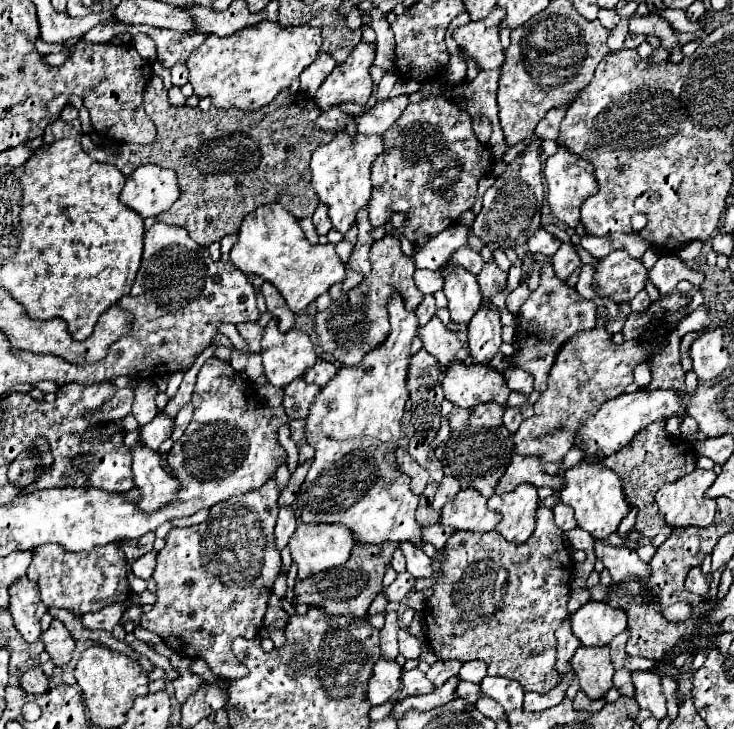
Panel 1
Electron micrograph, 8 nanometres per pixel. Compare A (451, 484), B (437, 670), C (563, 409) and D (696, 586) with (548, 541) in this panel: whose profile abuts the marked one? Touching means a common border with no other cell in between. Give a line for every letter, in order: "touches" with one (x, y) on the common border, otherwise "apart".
A: apart
B: touches (451, 658)
C: apart
D: apart

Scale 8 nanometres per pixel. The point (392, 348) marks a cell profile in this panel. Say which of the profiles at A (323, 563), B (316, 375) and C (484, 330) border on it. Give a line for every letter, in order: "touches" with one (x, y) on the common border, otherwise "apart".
A: touches (331, 523)
B: touches (330, 380)
C: apart

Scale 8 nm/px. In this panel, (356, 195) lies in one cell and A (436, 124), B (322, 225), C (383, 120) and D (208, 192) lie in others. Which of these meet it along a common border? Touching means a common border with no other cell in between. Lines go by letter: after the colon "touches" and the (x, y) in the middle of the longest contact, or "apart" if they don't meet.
A: touches (372, 164)
B: touches (327, 213)
C: touches (368, 135)
D: touches (311, 169)

